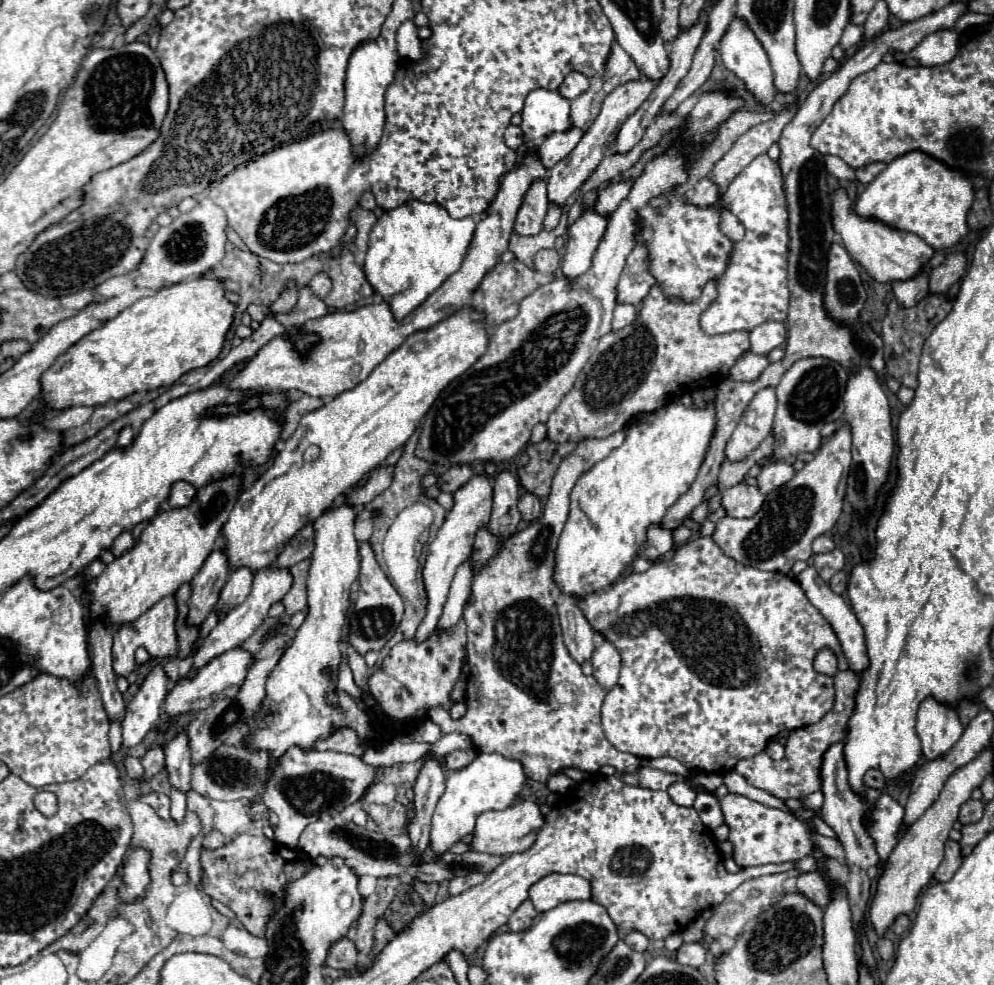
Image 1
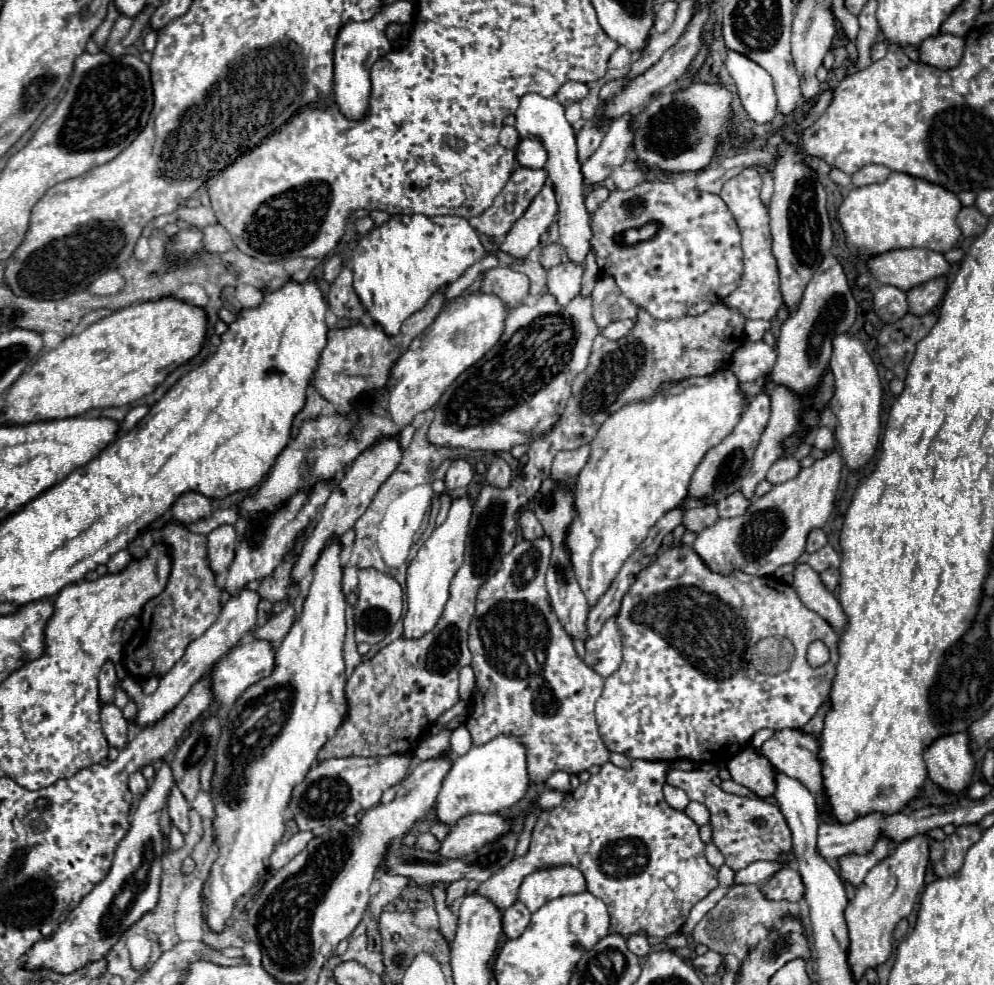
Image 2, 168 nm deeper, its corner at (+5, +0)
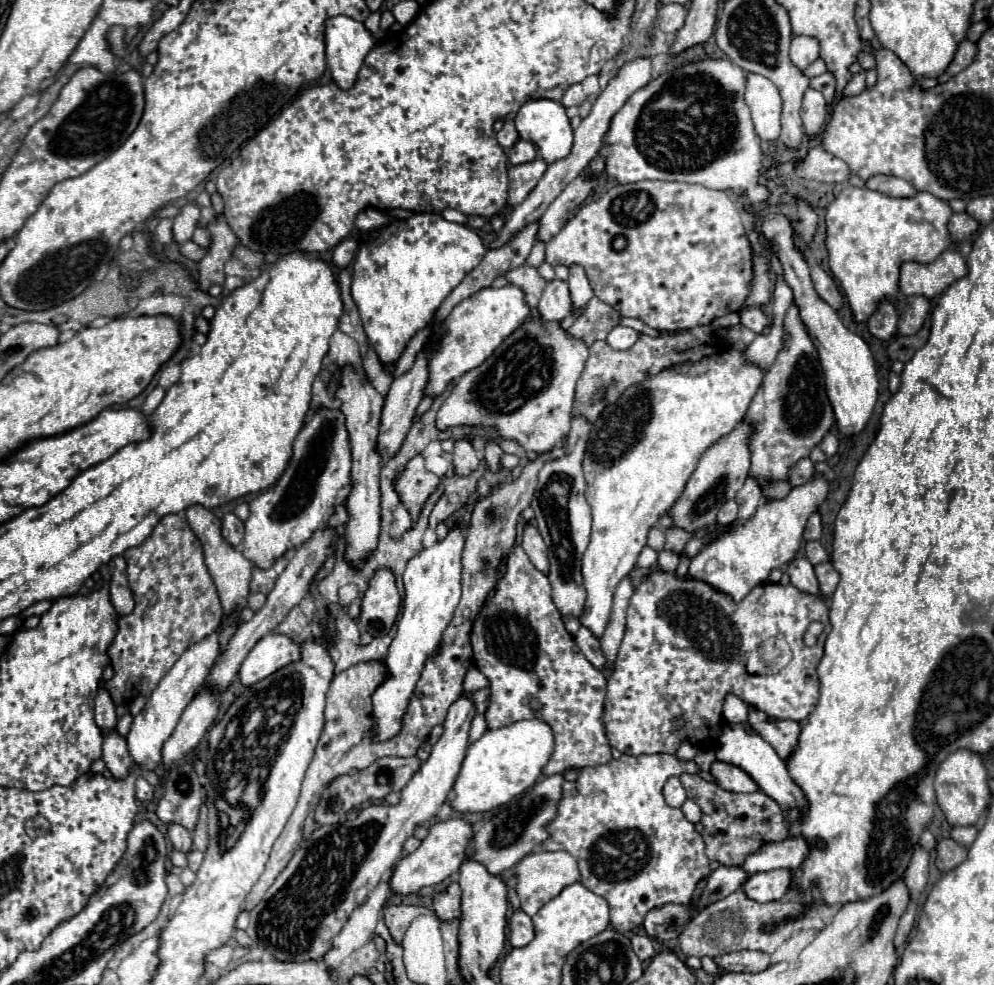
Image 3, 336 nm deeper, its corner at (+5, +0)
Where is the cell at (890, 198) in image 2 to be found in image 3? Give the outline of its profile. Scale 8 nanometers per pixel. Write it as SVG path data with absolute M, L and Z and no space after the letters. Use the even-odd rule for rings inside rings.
M845 186L827 206L827 254L829 270L839 282L855 322L867 322L879 302L897 302L899 268L903 262L929 264L951 244L947 222L951 208L929 192L913 198L893 198L869 188Z

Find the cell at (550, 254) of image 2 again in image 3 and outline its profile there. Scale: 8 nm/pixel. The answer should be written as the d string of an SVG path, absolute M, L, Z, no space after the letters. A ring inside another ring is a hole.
M641 180L609 188L605 196L581 206L561 232L547 242L545 260L551 266L581 266L601 302L613 306L621 316L639 318L649 328L667 332L705 326L713 318L739 312L753 280L751 244L737 202L727 192L687 182ZM617 238L625 240L623 248L615 248Z

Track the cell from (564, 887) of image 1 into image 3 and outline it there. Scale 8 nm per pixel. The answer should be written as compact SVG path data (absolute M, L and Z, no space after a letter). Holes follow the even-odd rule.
M545 850L533 852L533 854L525 856L521 862L517 862L511 872L517 878L515 892L521 900L521 910L525 910L525 914L529 914L529 916L535 916L537 910L543 904L547 904L549 900L553 900L565 886L581 880L577 860L567 852L545 852Z

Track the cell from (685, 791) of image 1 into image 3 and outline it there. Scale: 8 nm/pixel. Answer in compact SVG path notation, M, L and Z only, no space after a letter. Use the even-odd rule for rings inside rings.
M669 778L667 782L665 782L665 786L663 786L663 796L665 796L665 802L669 804L669 806L673 806L673 808L681 808L681 804L685 802L685 790L683 790L683 786L681 786L681 782L679 782L679 778Z

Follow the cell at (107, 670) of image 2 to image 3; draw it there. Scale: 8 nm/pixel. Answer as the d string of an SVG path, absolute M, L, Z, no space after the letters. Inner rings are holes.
M99 688L99 694L95 698L95 722L103 734L107 734L109 730L115 730L115 726L117 726L115 704L105 688Z

